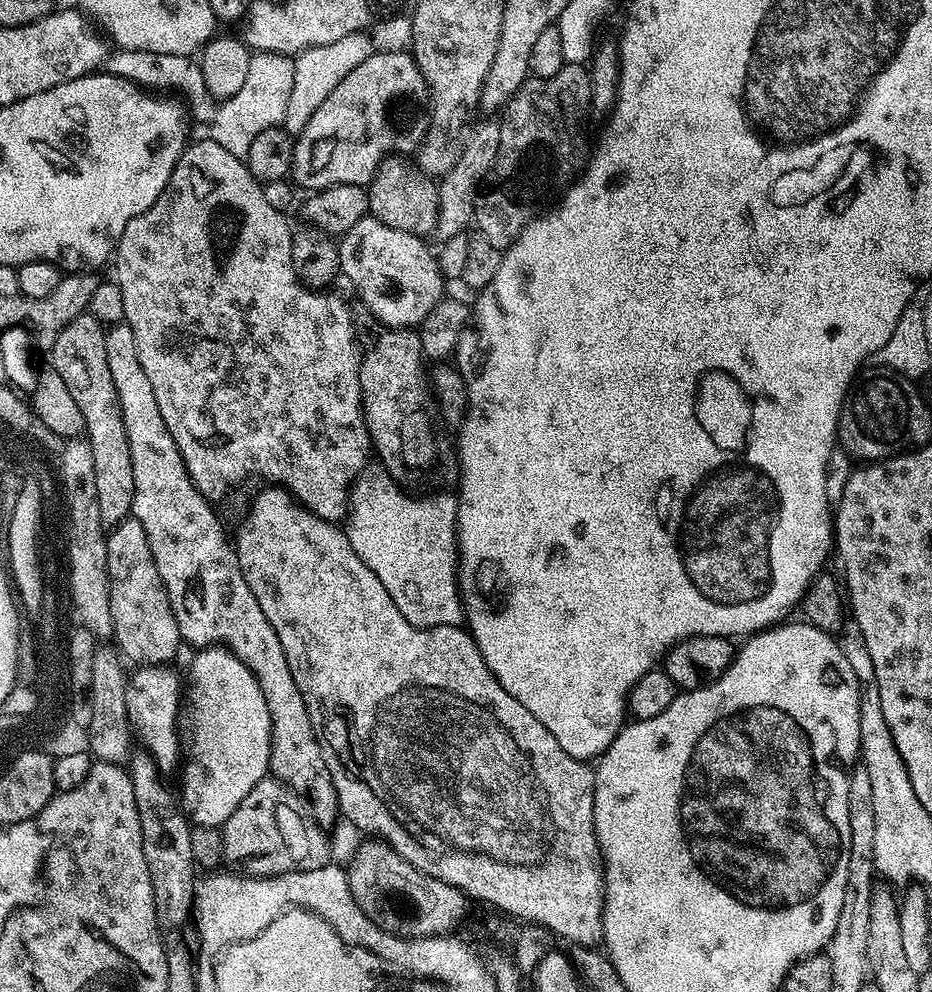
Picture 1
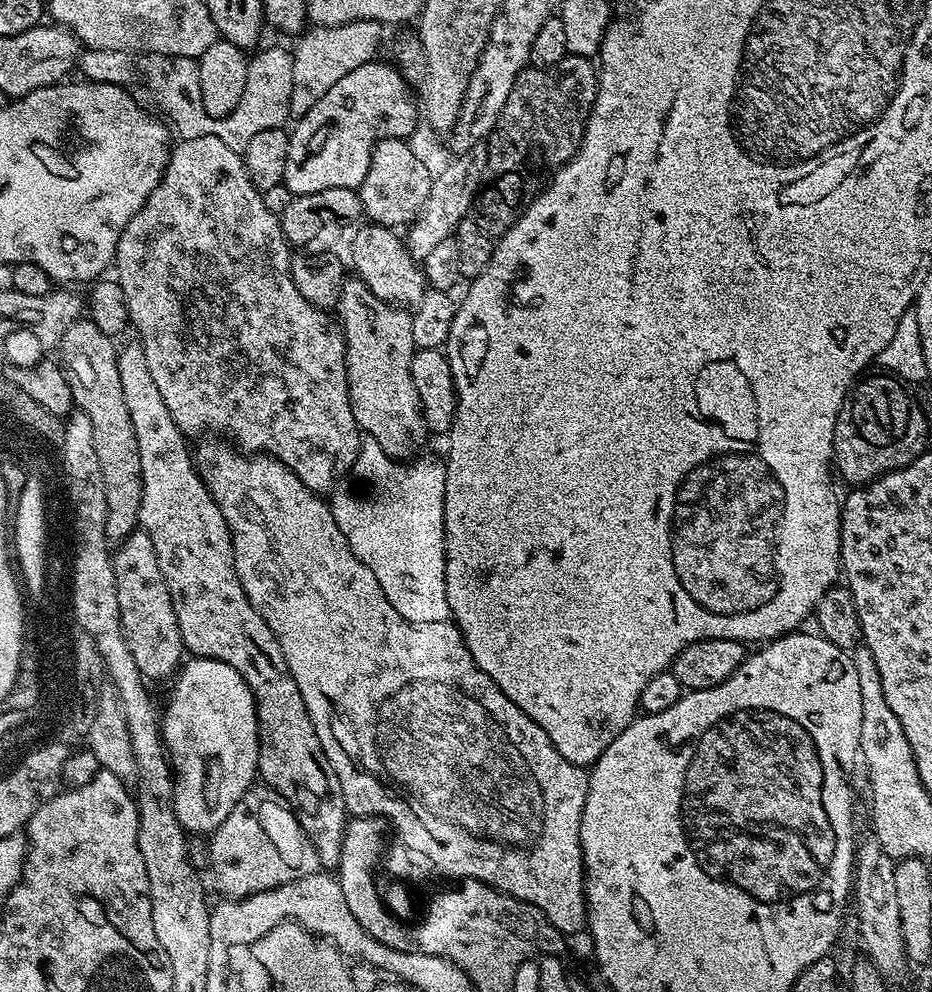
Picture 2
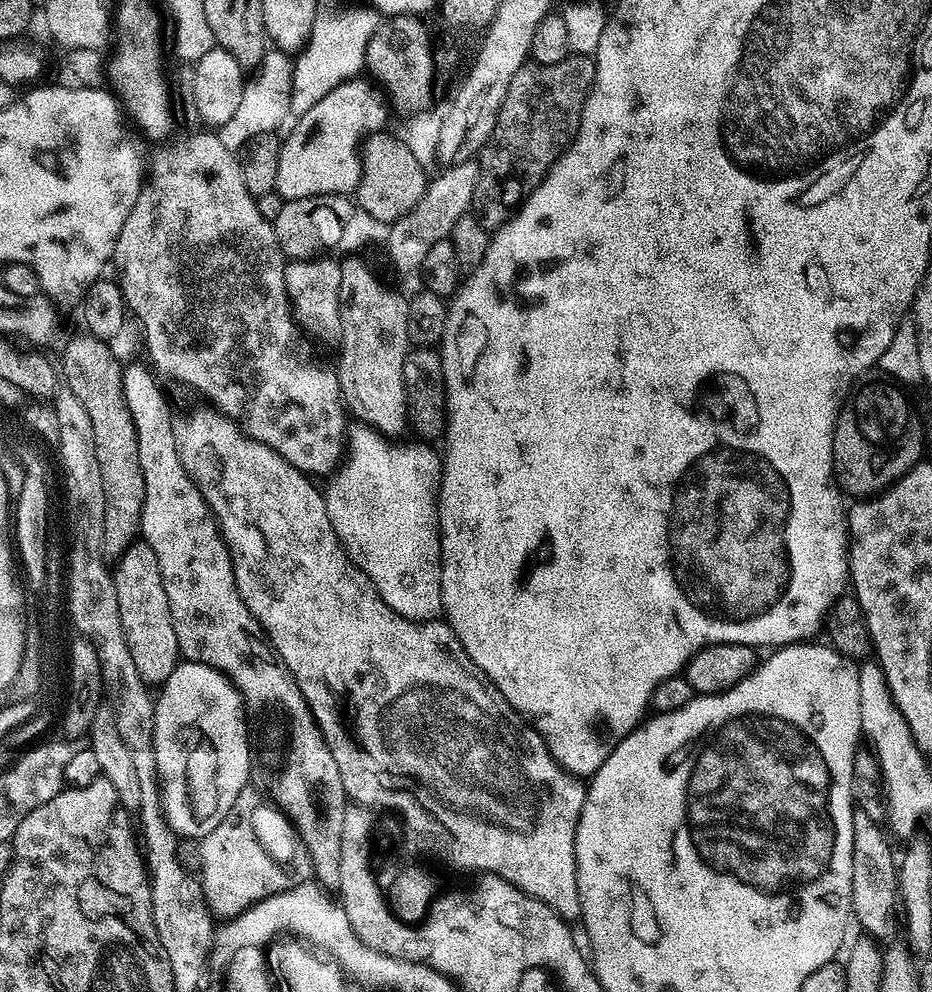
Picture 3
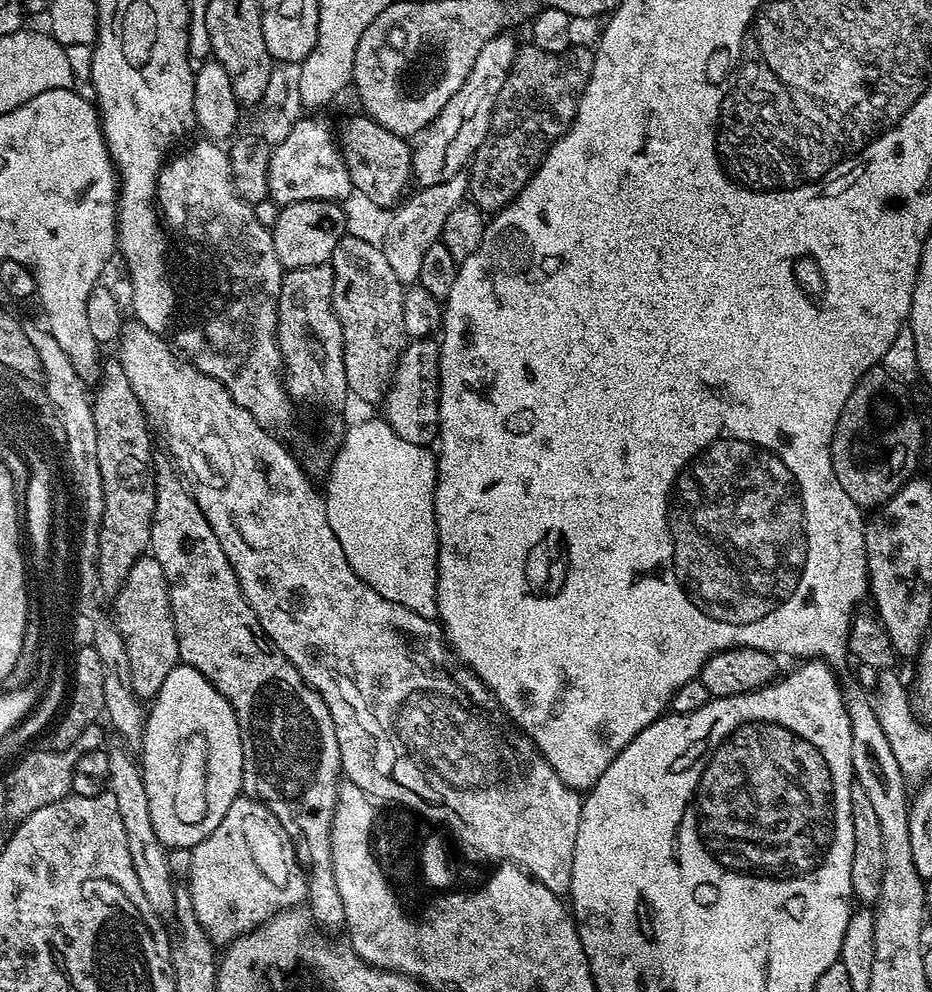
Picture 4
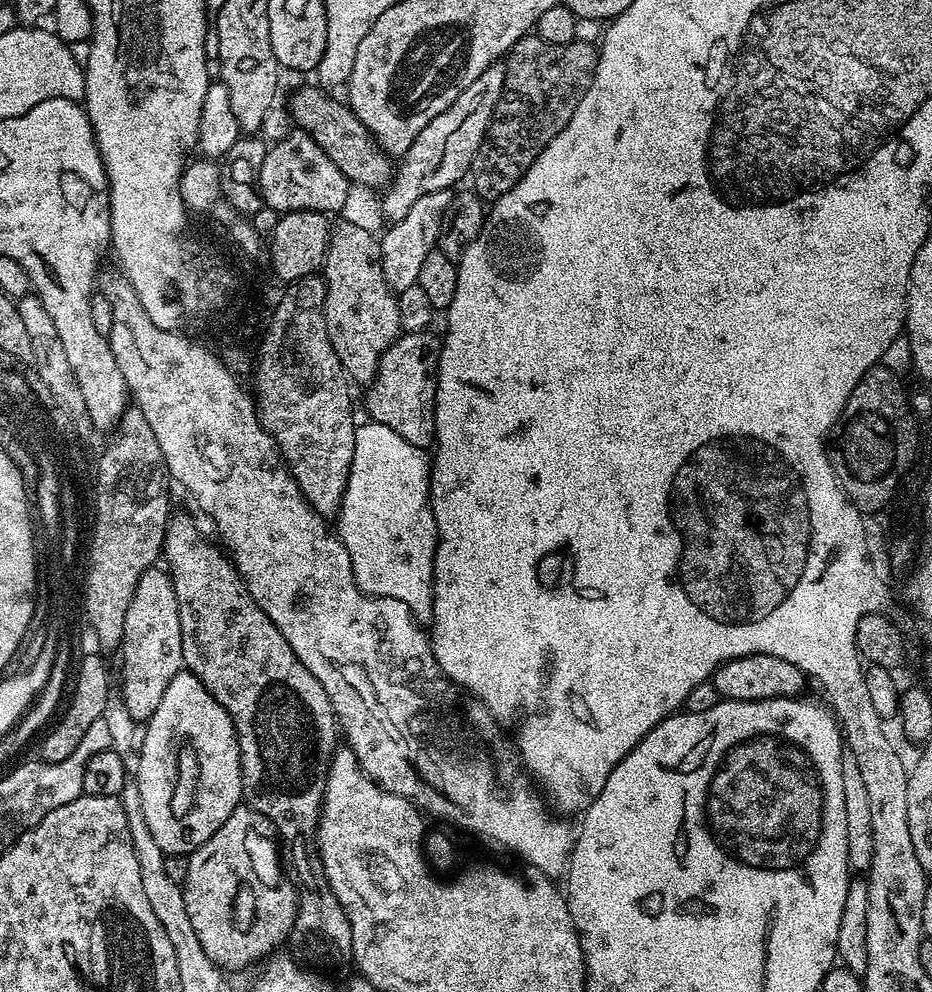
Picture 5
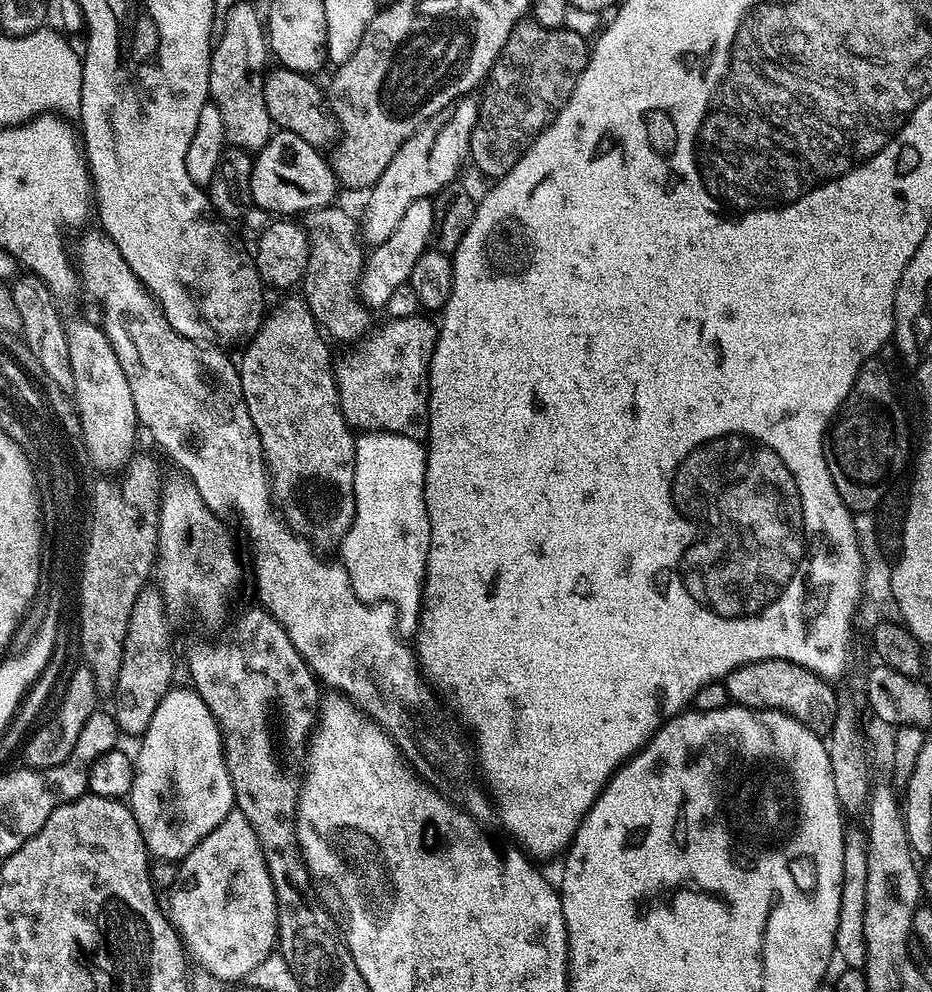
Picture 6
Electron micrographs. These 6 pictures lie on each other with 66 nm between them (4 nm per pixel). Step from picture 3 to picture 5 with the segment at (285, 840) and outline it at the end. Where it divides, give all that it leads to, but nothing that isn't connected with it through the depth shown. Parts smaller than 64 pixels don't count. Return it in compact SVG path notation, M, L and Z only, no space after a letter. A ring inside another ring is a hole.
M235 808L207 842L188 856L188 866L182 872L190 926L194 926L194 934L202 942L202 950L221 970L244 968L262 956L269 957L282 940L289 939L296 917L292 881L283 874L277 875L275 888L264 877L263 866L256 864L256 844L248 833L252 820L251 808Z

